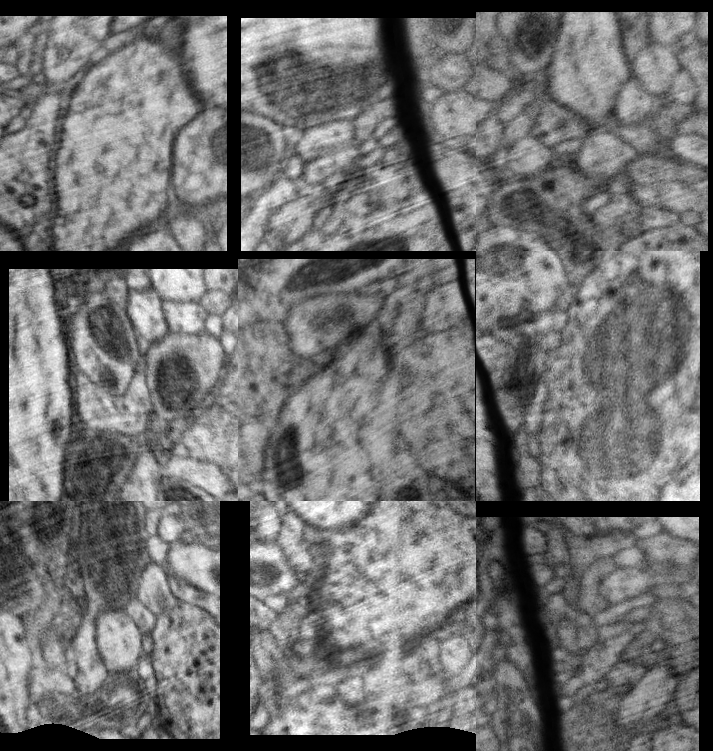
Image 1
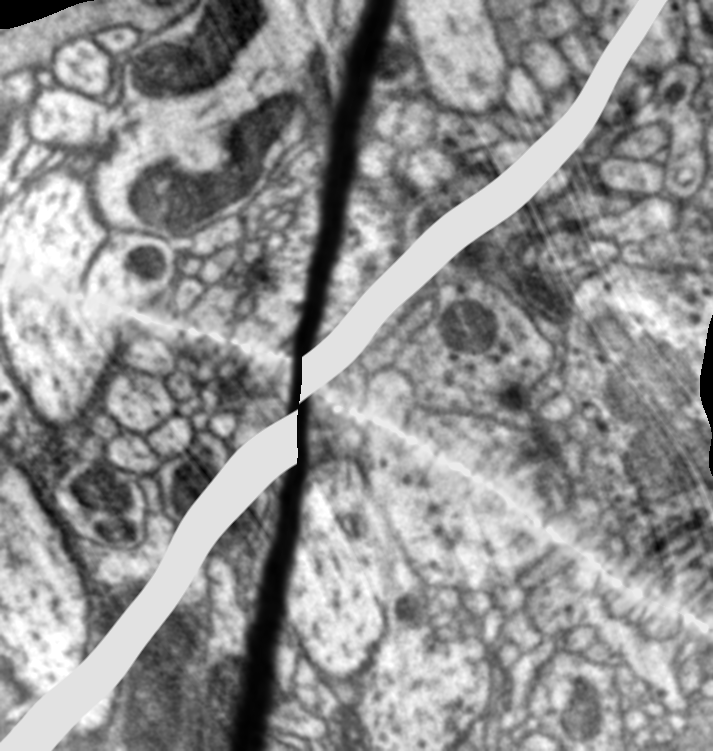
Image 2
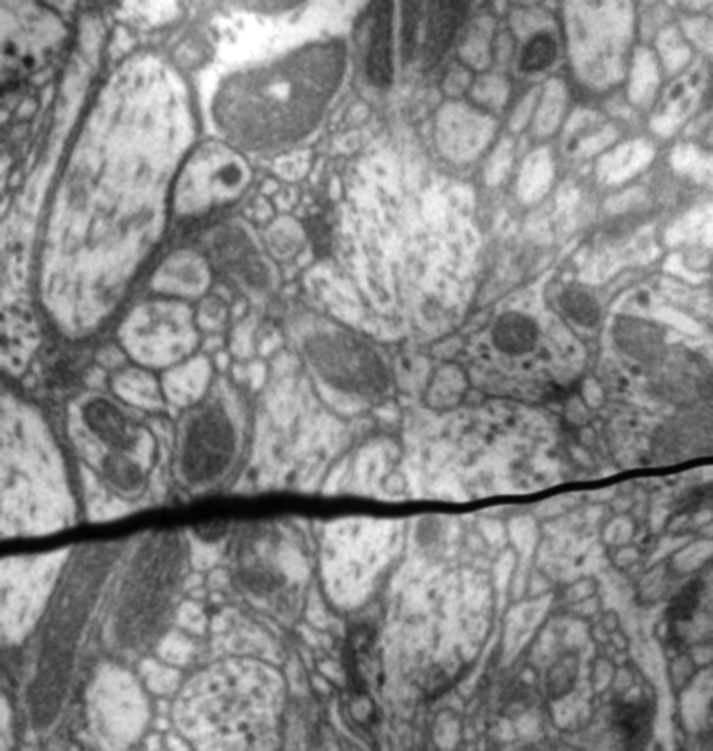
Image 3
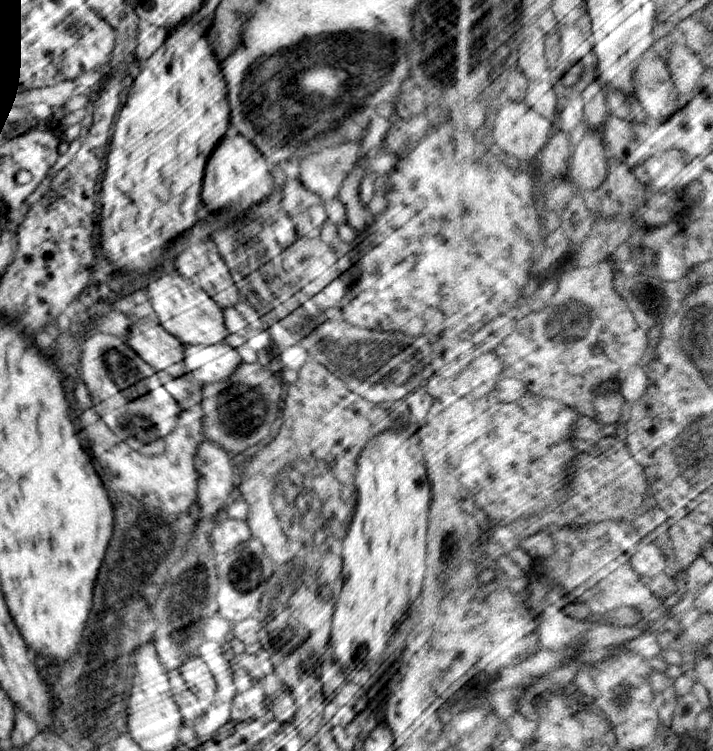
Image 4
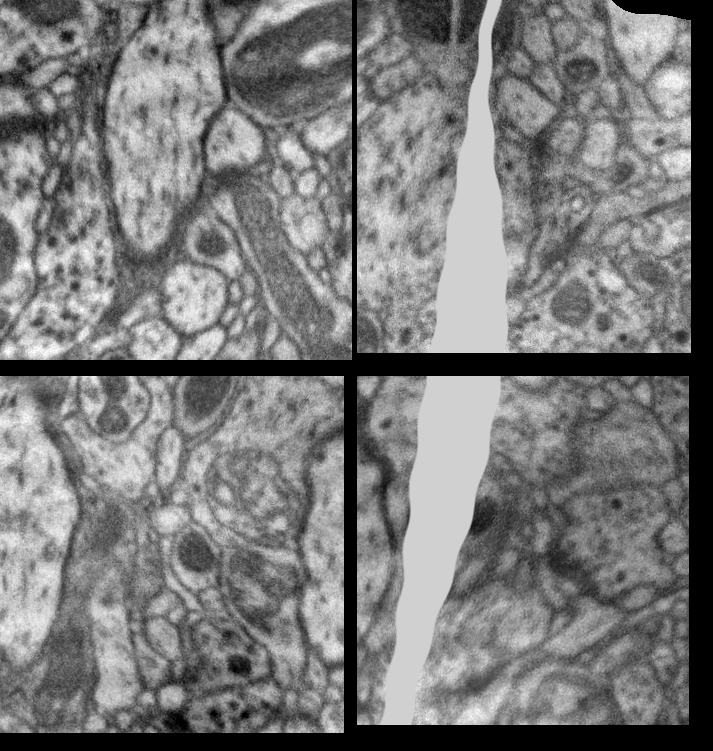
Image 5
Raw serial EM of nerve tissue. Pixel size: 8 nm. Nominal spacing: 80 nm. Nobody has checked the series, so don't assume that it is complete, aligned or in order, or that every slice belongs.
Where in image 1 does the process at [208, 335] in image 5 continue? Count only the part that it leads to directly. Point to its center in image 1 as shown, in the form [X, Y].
[179, 318]

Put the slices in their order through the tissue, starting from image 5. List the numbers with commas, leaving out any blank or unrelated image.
5, 4, 3, 2, 1

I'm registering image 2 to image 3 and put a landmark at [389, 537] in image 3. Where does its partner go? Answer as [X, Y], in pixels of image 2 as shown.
[370, 621]

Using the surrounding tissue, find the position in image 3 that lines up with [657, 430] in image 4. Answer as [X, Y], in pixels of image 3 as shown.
[629, 428]

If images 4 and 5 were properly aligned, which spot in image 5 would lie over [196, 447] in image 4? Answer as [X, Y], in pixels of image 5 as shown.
[154, 440]

